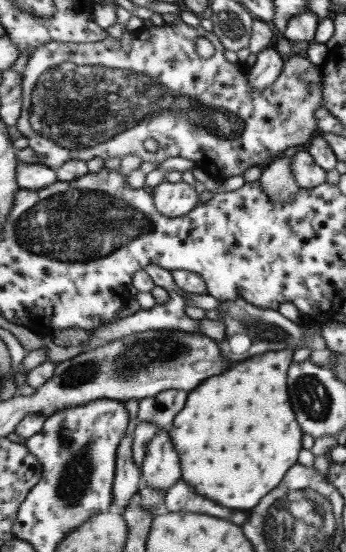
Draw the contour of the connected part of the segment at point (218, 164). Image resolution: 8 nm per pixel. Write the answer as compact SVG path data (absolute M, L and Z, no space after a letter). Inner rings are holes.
M180 18L176 23L177 25L164 23L162 26L152 26L152 28L140 30L131 40L130 52L124 52L120 40L108 37L106 40L102 40L102 42L86 42L86 44L60 41L48 42L44 47L38 48L38 50L31 54L27 61L24 72L25 77L22 81L24 111L16 127L20 130L22 136L29 141L28 146L36 151L40 163L58 170L70 160L84 158L88 161L95 156L108 160L108 158L117 157L121 159L124 156L128 156L128 154L136 154L144 162L157 163L164 162L167 158L181 156L182 158L193 160L196 162L197 167L203 168L209 175L221 181L230 178L230 176L242 176L248 168L252 168L252 166L258 167L260 162L264 162L264 160L268 160L268 158L272 158L272 156L276 156L276 154L280 154L284 150L288 151L290 146L306 144L306 142L310 142L315 137L314 134L316 132L321 132L318 130L316 110L326 108L325 81L322 65L312 64L310 60L306 59L303 53L297 52L285 62L282 74L272 83L272 86L265 88L262 92L253 88L249 81L249 75L246 70L243 70L243 66L239 62L228 62L224 58L225 46L214 32L208 32L208 30L204 30L201 27L192 28L192 26L188 26ZM198 36L204 36L204 38L212 40L212 44L214 44L216 50L216 54L212 58L204 60L196 52L196 38ZM148 138L153 138L158 142L156 152L148 152L144 148L144 142Z

